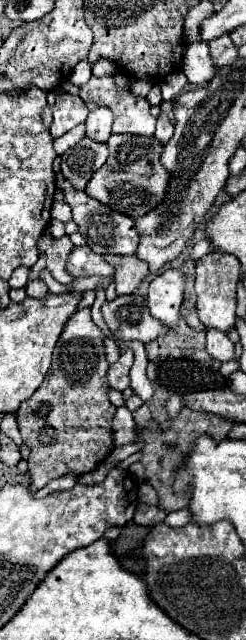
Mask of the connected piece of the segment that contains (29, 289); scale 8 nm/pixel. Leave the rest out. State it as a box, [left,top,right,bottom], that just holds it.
[25,280,47,298]

